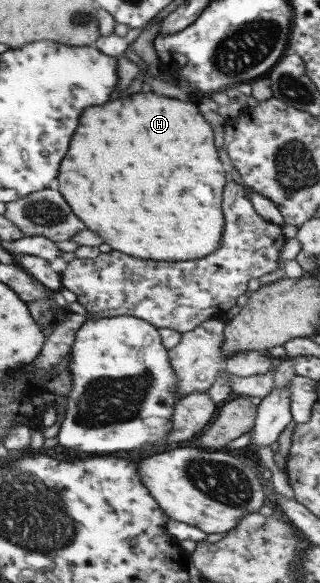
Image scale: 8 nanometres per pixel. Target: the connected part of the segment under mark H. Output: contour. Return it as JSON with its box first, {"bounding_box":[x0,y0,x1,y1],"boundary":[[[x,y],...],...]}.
{"bounding_box":[59,93,232,261],"boundary":[[[136,93],[92,107],[80,121],[70,155],[64,159],[60,171],[59,190],[68,197],[68,205],[76,209],[76,215],[88,229],[96,231],[114,249],[147,260],[188,261],[215,251],[224,223],[220,199],[224,185],[232,177],[229,167],[224,165],[224,157],[220,157],[220,149],[216,149],[216,129],[200,113],[200,105],[156,93]]]}

